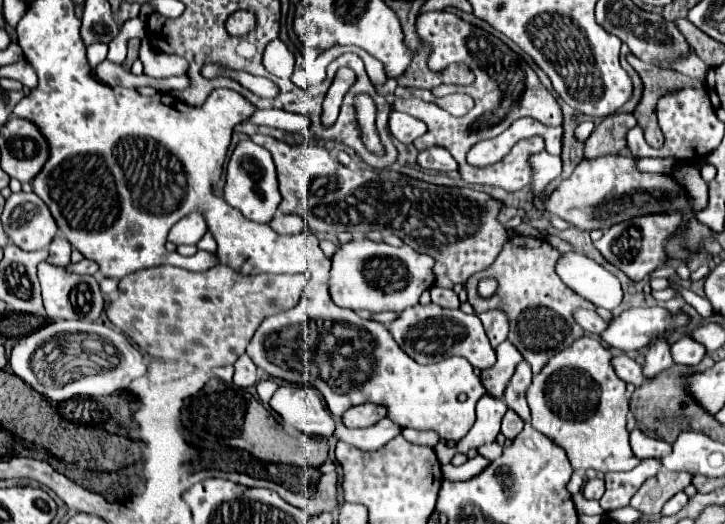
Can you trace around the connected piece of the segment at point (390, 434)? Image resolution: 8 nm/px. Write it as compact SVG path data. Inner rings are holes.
M338 419L334 435L346 443L360 447L360 449L374 451L374 449L380 449L382 445L386 445L396 435L400 435L400 431L402 431L402 427L394 425L394 421L390 421L390 419L382 419L376 425L364 427L364 429L350 429L350 427L342 425L342 421Z

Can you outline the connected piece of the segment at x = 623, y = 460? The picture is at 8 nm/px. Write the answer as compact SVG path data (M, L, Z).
M582 337L574 341L574 345L566 347L562 353L556 353L538 375L534 375L532 385L528 387L526 399L532 411L532 427L550 439L554 439L562 449L566 449L568 459L574 469L586 471L594 469L600 473L610 471L630 471L640 463L634 457L630 443L628 443L628 429L626 429L626 415L628 415L628 397L626 397L626 383L614 373L612 365L612 351L606 349L598 339Z

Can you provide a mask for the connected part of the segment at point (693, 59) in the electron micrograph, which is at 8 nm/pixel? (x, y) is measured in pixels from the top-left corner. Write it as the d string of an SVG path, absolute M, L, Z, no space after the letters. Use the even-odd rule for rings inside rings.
M690 53L684 61L680 59L678 63L674 63L672 69L680 71L680 73L684 73L684 75L688 75L688 77L694 77L694 79L704 79L706 73L708 73L708 67L706 67L706 65L700 61L700 57L694 55L694 53Z

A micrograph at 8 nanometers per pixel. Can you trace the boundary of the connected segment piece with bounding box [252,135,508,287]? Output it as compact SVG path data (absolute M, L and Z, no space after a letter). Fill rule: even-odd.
M254 135L254 143L272 149L274 165L278 169L278 183L282 193L280 211L296 213L306 221L306 227L312 233L368 233L368 231L392 231L406 245L416 249L418 253L428 253L434 257L434 277L438 287L454 287L464 285L466 279L482 269L486 269L502 251L502 245L508 241L504 225L496 219L502 201L490 197L488 193L470 189L470 187L442 187L426 181L418 181L396 173L392 169L376 171L376 169L350 169L344 167L338 159L334 159L326 147L320 145L288 145L284 141Z

